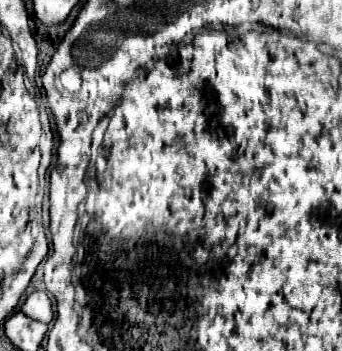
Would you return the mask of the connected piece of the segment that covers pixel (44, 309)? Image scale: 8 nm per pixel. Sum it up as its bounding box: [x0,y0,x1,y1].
[21,292,53,322]

